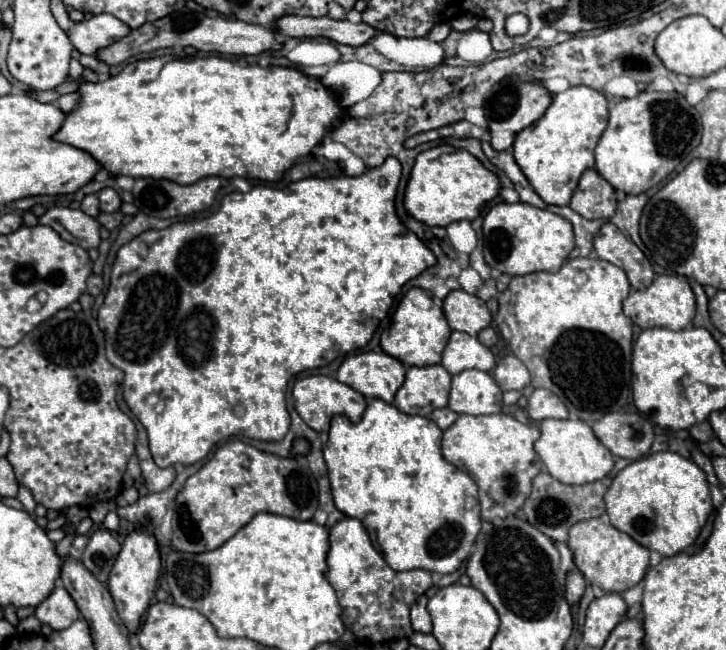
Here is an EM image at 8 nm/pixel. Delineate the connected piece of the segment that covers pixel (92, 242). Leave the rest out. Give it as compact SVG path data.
M52 207L40 217L40 225L52 227L64 241L92 249L100 245L100 225L94 217L70 207Z

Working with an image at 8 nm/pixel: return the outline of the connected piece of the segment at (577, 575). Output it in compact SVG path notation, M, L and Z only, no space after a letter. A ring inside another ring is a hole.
M572 569L568 573L568 579L566 579L566 599L568 599L568 603L574 607L580 601L580 597L584 595L584 591L586 591L586 581L584 581L582 573L578 569Z

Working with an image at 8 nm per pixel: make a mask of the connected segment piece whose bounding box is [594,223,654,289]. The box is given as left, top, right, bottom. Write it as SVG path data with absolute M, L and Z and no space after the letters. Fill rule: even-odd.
M602 225L602 229L594 237L594 249L600 259L622 267L634 289L646 289L652 283L654 271L650 261L632 239L628 239L624 233L620 233L620 229L616 229L616 225Z

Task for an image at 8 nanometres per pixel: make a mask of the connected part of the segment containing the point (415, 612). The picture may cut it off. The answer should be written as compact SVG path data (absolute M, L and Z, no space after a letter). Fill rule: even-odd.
M426 595L418 597L416 603L412 605L412 613L410 613L412 627L414 627L414 631L420 631L420 633L430 633L432 631L432 621L430 621L430 615L426 611L426 603L428 603Z

